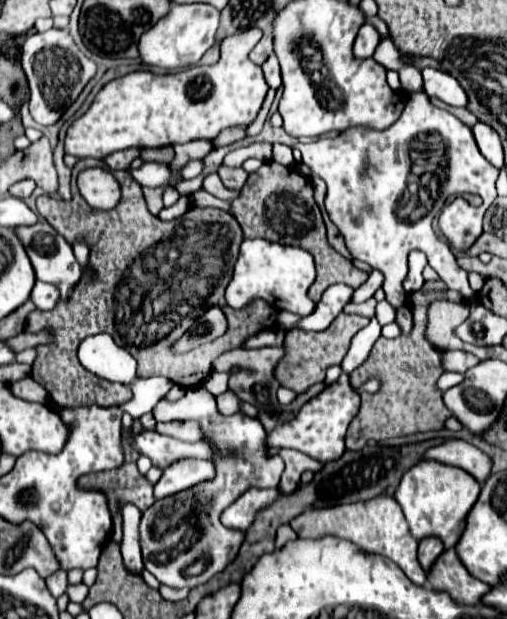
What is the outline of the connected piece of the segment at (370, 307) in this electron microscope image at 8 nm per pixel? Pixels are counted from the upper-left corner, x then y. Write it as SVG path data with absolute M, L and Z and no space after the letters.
M375 298L363 302L363 304L347 304L345 312L347 314L359 314L359 316L367 316L367 318L373 318L375 316L377 301Z

